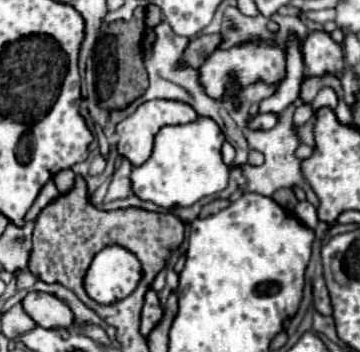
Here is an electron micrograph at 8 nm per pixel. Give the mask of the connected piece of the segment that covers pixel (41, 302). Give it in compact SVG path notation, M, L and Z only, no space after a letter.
M29 291L27 297L23 299L23 309L37 325L43 325L45 329L55 329L55 327L69 329L75 321L73 311L61 299L49 293Z

